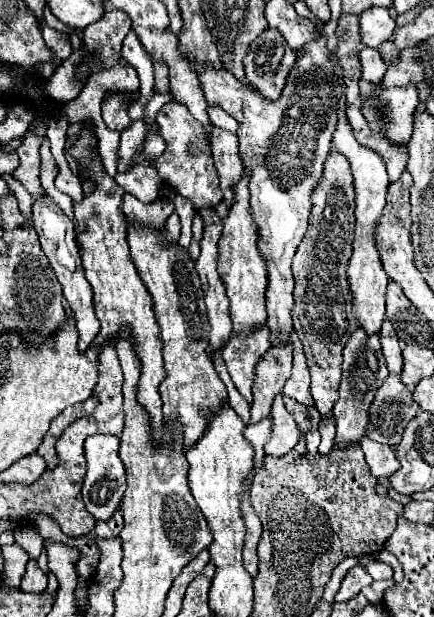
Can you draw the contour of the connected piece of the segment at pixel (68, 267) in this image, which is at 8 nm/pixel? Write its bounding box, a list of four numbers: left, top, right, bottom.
[32,195,100,351]

